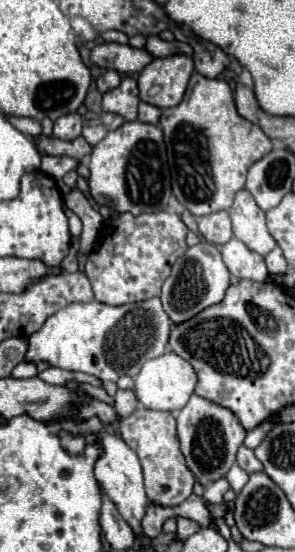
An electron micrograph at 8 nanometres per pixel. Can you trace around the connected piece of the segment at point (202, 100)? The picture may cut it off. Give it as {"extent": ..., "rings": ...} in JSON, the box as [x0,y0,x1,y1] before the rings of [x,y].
{"extent":[160,72,272,216],"rings":[[[194,72],[182,102],[162,110],[160,128],[164,130],[172,192],[192,216],[228,210],[238,190],[244,188],[248,168],[272,150],[270,138],[244,120],[234,106],[234,94],[224,80],[210,80]]]}

